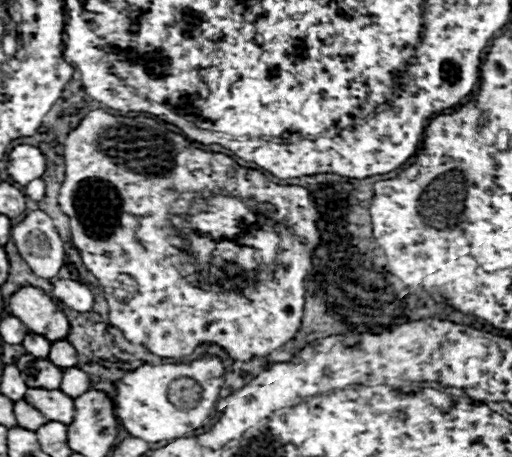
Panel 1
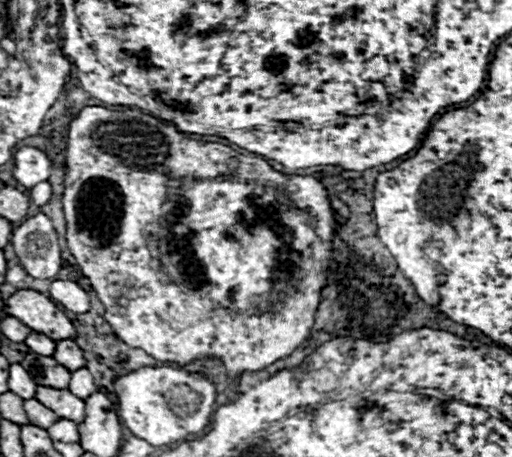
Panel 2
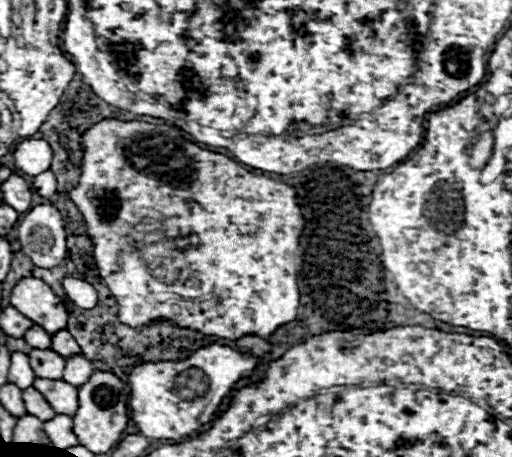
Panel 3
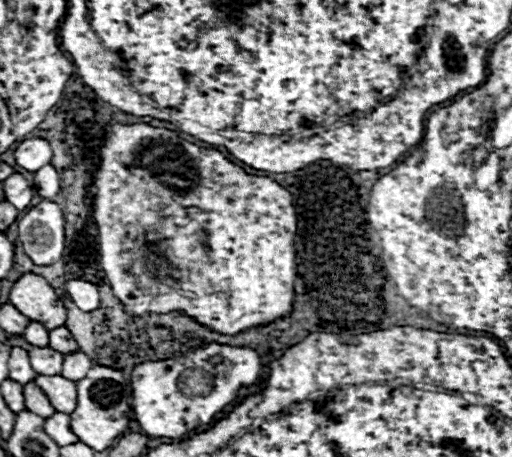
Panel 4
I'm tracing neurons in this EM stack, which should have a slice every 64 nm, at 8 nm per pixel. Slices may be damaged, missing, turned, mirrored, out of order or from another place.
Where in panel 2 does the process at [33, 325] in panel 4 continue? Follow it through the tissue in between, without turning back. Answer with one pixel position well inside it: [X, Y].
[38, 343]

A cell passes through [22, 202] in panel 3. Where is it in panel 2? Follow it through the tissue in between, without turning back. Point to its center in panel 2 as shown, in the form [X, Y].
[10, 204]

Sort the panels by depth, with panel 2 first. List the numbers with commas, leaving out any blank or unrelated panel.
2, 1, 3, 4

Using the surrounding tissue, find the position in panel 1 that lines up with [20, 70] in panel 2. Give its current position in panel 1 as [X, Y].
[23, 74]

